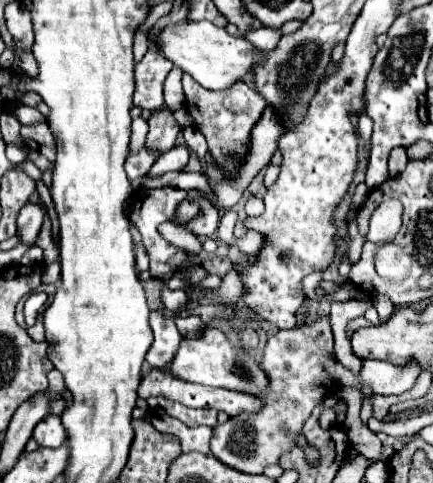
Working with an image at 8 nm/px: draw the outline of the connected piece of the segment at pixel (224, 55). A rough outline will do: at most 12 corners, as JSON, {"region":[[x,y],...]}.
{"region":[[211,22],[165,28],[155,46],[207,90],[265,60]]}

